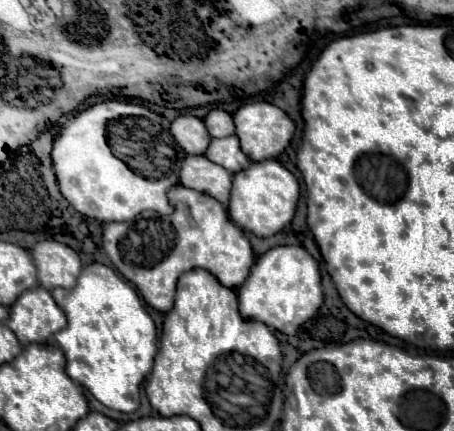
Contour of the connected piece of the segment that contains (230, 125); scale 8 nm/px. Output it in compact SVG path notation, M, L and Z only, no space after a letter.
M212 109L206 119L204 119L204 125L208 129L208 133L212 137L228 137L228 135L234 135L234 121L232 121L232 115L222 111L222 109Z

